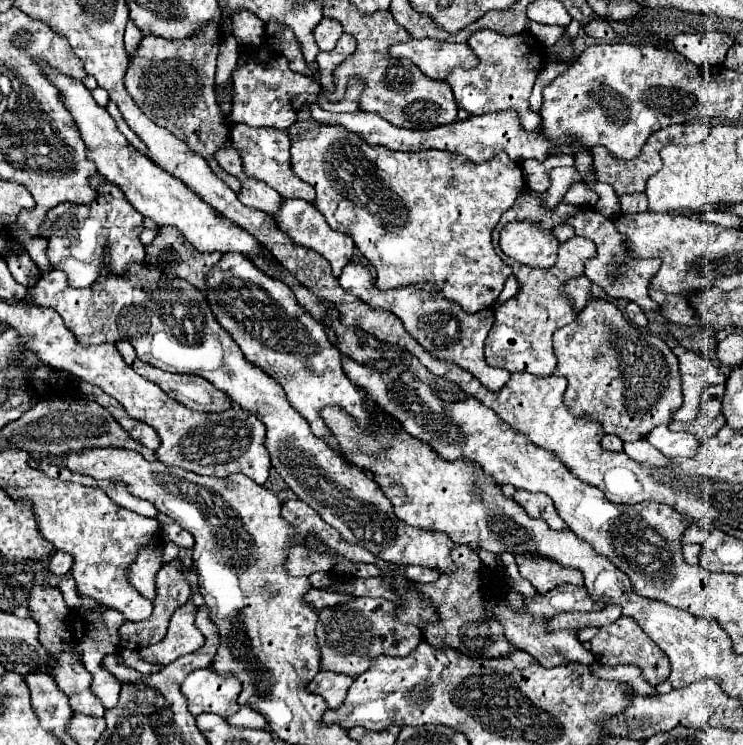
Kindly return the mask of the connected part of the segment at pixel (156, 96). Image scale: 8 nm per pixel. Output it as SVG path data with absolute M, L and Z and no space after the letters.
M206 24L200 34L184 40L166 40L156 36L142 38L140 48L128 64L126 72L126 90L140 106L140 110L158 126L172 132L176 138L188 144L194 154L200 154L212 172L226 182L234 192L240 190L240 180L230 176L214 160L214 152L228 144L230 126L222 124L224 116L216 104L214 92L214 72L216 56L220 48L220 32L214 24Z

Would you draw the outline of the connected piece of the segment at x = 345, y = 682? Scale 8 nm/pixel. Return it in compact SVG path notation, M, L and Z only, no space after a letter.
M320 672L310 684L308 690L320 694L330 708L338 708L344 702L344 696L352 684L352 678L334 672Z

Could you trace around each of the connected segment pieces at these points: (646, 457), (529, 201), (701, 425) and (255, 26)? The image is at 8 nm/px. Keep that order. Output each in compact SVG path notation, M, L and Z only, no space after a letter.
M642 438L640 442L626 442L624 444L624 452L638 460L638 462L644 462L644 464L650 464L650 466L668 466L668 458L664 454L660 454L646 438Z
M530 188L520 190L520 198L516 198L516 202L512 204L512 208L502 214L500 222L498 222L492 232L492 243L495 252L500 257L508 257L500 249L498 235L500 234L500 230L502 230L506 224L512 222L512 220L528 218L528 220L538 222L542 228L554 228L556 224L562 224L562 220L568 218L568 214L574 214L574 212L576 212L576 206L566 204L566 202L560 202L560 204L556 206L556 210L550 212L550 210L540 202L538 192L534 192L534 190L530 190Z
M714 385L709 386L702 394L702 402L700 402L700 414L694 422L672 422L668 428L674 432L686 430L690 434L696 436L696 440L700 444L704 444L708 438L716 436L716 432L726 424L724 416L722 416L722 394L724 394L726 386Z
M236 10L230 12L232 18L232 34L240 44L248 46L260 46L262 36L264 36L264 22L248 12L248 10Z

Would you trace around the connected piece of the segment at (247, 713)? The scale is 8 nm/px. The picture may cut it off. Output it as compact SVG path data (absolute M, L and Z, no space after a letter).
M242 706L232 718L226 718L226 720L232 726L244 726L244 728L264 728L266 726L266 720L246 706Z

